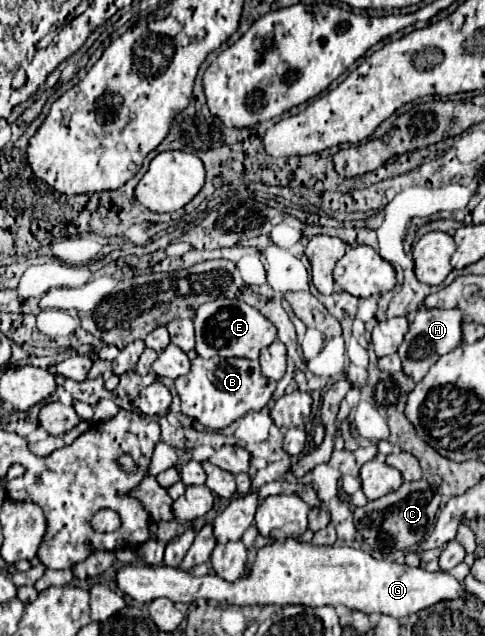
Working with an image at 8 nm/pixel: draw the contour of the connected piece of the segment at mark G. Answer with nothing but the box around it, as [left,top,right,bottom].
[116,538,466,620]

